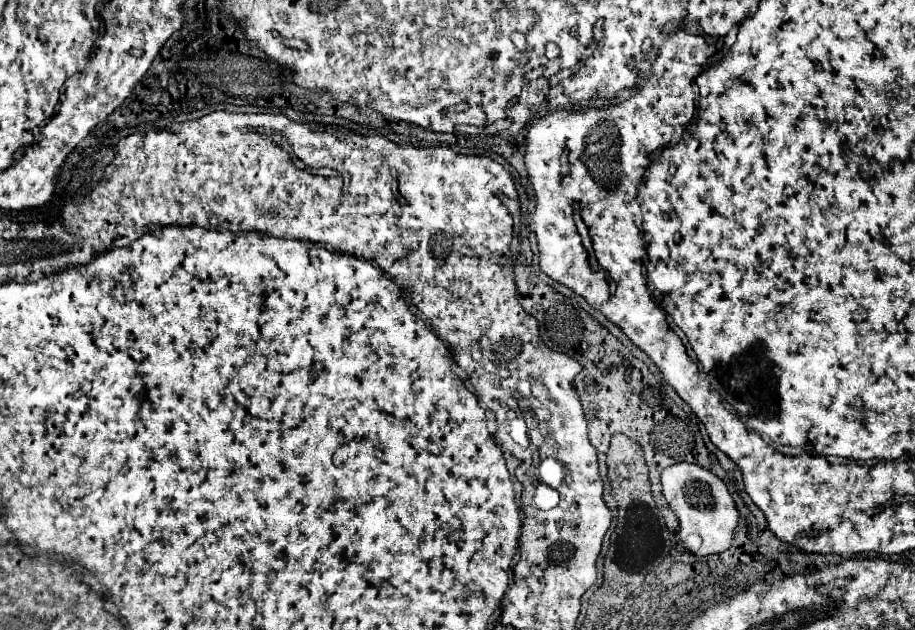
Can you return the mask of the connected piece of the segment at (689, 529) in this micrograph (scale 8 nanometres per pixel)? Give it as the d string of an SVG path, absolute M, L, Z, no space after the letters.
M678 462L662 470L662 494L680 522L678 538L688 552L696 556L710 556L732 546L732 534L738 526L738 510L726 484L716 474L698 464Z

